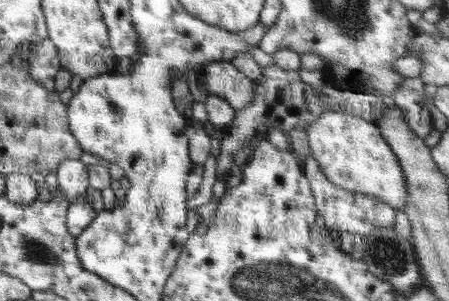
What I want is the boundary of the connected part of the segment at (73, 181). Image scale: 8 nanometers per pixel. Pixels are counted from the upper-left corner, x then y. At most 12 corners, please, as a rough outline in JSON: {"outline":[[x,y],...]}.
{"outline":[[69,159],[57,169],[59,188],[67,201],[89,194],[87,165]]}

